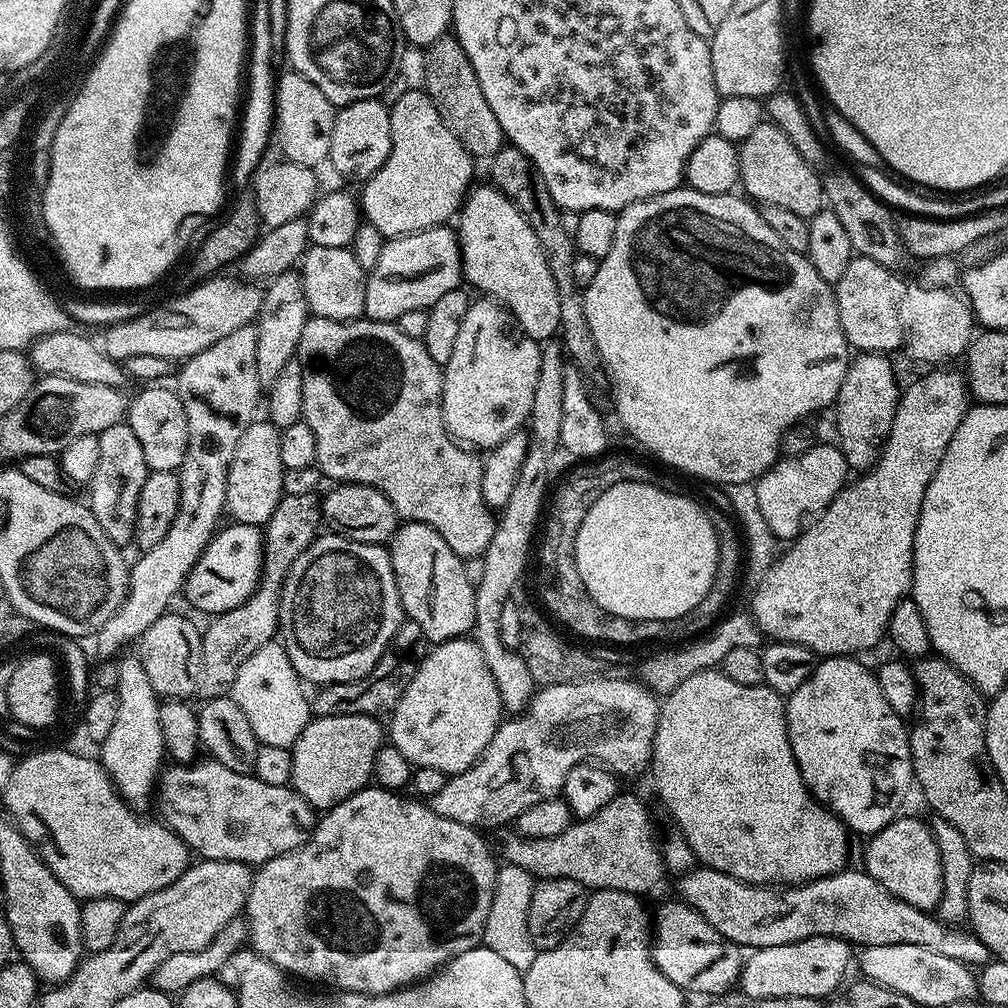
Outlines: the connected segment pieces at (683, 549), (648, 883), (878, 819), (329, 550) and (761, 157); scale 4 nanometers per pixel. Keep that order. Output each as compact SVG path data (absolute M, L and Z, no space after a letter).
M642 480L618 482L610 485L602 494L602 498L598 498L598 502L594 502L594 506L590 506L586 518L582 518L582 526L578 530L578 538L576 539L576 565L582 578L582 586L588 588L590 598L594 598L594 602L598 606L602 606L602 610L618 614L624 620L662 620L671 622L671 620L678 619L679 616L690 615L703 600L705 603L709 599L712 583L716 577L716 563L719 557L720 551L718 550L716 531L712 525L711 515L707 511L704 513L690 497L679 496L676 492L667 492L666 489L659 488L656 482Z
M617 794L606 806L602 806L602 810L598 810L598 814L590 814L590 818L585 820L576 820L569 828L562 830L562 834L554 834L554 838L530 838L529 836L521 836L515 830L504 830L499 833L500 836L500 852L498 848L498 856L504 864L513 864L514 866L522 866L522 870L526 870L537 881L553 880L554 878L570 878L574 882L578 882L586 890L599 890L605 888L606 890L618 890L619 892L635 892L637 894L645 894L660 879L666 876L664 870L664 859L660 853L662 847L661 841L658 839L658 832L656 836L656 828L652 825L652 816L648 813L648 808L636 796L624 796L624 794Z
M852 656L823 657L817 663L816 669L810 674L810 678L806 678L806 682L802 682L802 686L798 686L798 690L794 690L791 696L787 697L784 713L788 723L788 737L790 738L792 753L798 762L798 770L813 798L819 804L829 808L834 815L839 816L840 821L848 827L849 833L861 832L864 838L868 838L871 837L872 833L882 831L890 821L896 819L898 813L903 809L900 807L903 806L904 799L908 796L908 787L910 789L913 787L914 777L912 775L912 755L908 745L909 729L901 716L894 714L894 710L890 710L890 702L886 702L886 698L882 698L882 686L878 686L875 671L871 667L868 669L860 660L863 659Z
M317 535L294 566L290 566L280 595L279 639L301 680L315 686L350 682L370 674L406 619L389 549L354 542L345 536L324 535Z
M765 122L752 131L750 138L746 138L739 145L740 153L740 184L749 192L747 195L760 204L783 206L802 217L818 214L825 207L824 185L822 176L817 169L794 150L794 142L778 130L778 126Z

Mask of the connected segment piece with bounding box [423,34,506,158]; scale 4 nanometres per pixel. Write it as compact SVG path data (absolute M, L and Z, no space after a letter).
M445 34L428 45L426 55L423 87L434 102L442 122L450 126L458 142L473 158L495 156L499 148L505 147L506 137L498 118L494 118L494 110L490 110L490 102L486 102L486 94L482 94L482 86L478 86L478 74L474 74L474 66L470 66L466 50L462 50L455 35Z

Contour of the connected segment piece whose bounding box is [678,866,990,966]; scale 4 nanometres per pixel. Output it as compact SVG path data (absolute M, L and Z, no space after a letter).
M697 866L679 877L678 884L679 899L689 904L698 914L702 914L702 918L706 918L706 922L710 922L710 926L714 926L718 934L748 950L766 946L786 946L786 942L798 942L815 936L836 936L840 940L847 940L853 946L864 948L895 944L926 946L926 950L934 950L934 954L943 954L945 958L954 958L969 966L983 966L990 959L988 947L967 927L945 924L932 912L923 912L921 908L910 906L910 902L902 902L902 898L890 894L886 886L879 884L863 870L835 872L832 876L823 876L817 880L809 880L807 884L795 886L765 886L747 884L730 874Z

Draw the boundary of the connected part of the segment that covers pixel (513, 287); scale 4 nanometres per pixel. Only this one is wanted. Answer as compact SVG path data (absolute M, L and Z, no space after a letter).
M495 186L473 187L469 191L463 208L458 213L460 225L455 225L456 239L460 242L460 261L464 267L463 279L468 280L485 297L503 304L509 314L516 319L531 340L548 342L559 333L558 286L554 286L554 274L546 262L546 254L538 242L538 234L526 222L526 218L516 209L514 202L506 198Z

